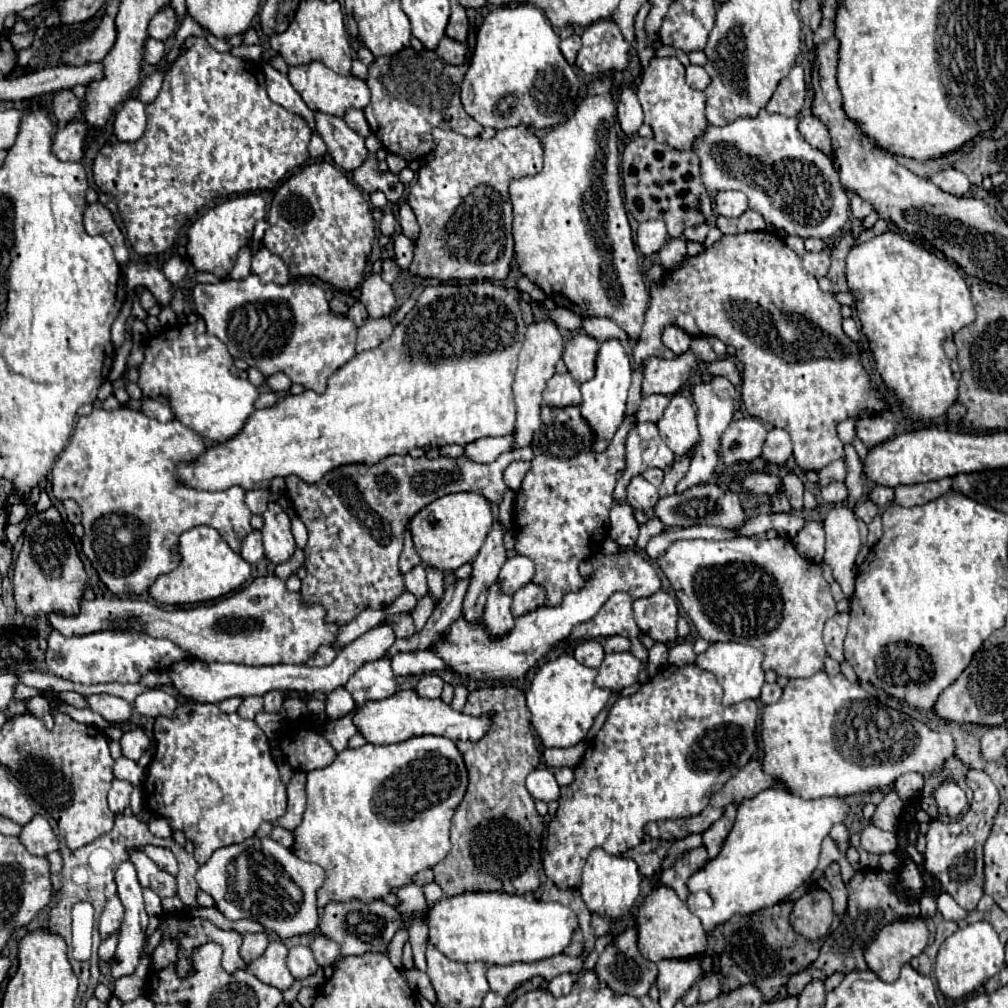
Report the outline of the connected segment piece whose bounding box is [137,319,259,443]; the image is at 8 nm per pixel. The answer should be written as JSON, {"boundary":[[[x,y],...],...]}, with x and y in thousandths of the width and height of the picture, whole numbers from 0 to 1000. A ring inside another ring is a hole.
{"boundary":[[[197,316],[191,322],[166,324],[146,338],[144,358],[138,364],[136,382],[148,396],[164,392],[174,414],[182,418],[182,422],[209,438],[221,439],[241,426],[243,418],[253,408],[251,400],[257,394],[257,388],[249,378],[229,372],[229,362],[231,354],[223,340],[213,332],[207,332],[203,328],[203,318]]]}

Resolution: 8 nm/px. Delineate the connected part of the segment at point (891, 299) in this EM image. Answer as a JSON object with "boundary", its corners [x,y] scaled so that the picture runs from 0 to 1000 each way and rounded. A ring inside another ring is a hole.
{"boundary":[[[880,229],[844,245],[840,253],[840,283],[848,297],[850,314],[862,338],[868,364],[880,386],[886,388],[894,408],[902,416],[930,416],[938,412],[939,406],[949,398],[951,378],[945,374],[941,364],[943,358],[936,348],[936,340],[939,334],[947,334],[951,326],[967,318],[963,289],[951,265],[939,257],[932,257],[928,251],[896,235],[894,231]]]}

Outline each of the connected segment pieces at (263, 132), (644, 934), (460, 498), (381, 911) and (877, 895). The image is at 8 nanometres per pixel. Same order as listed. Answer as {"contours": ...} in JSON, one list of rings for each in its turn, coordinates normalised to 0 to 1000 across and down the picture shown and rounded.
{"contours":[[[[188,37],[188,39],[184,39],[184,47],[182,47],[180,55],[174,59],[174,63],[170,64],[170,68],[166,70],[166,74],[162,78],[162,86],[160,86],[156,98],[152,102],[148,102],[144,108],[146,108],[144,134],[138,140],[132,140],[132,142],[104,144],[98,150],[98,154],[94,156],[94,162],[92,162],[94,184],[96,184],[98,189],[114,195],[116,205],[118,205],[118,213],[120,213],[122,223],[126,227],[126,237],[128,237],[130,245],[134,247],[134,251],[138,251],[138,253],[156,253],[156,251],[162,251],[164,247],[168,247],[170,241],[174,239],[178,227],[184,223],[184,219],[188,215],[191,215],[207,199],[211,199],[215,195],[223,195],[223,193],[233,193],[233,191],[249,191],[249,189],[271,188],[281,176],[285,176],[287,172],[291,172],[297,166],[301,166],[303,160],[307,158],[305,144],[307,144],[307,138],[311,134],[309,128],[305,128],[305,122],[297,114],[285,110],[283,106],[279,106],[279,104],[275,104],[275,102],[271,102],[267,98],[265,88],[263,88],[263,76],[261,76],[259,64],[243,61],[239,57],[231,57],[229,53],[217,53],[205,43],[203,37]]],[[[660,878],[648,882],[638,898],[634,900],[632,910],[634,924],[634,943],[640,951],[652,955],[652,951],[697,951],[701,949],[701,926],[695,914],[684,904],[682,896],[672,890],[668,882]]],[[[449,489],[436,493],[428,501],[420,503],[406,519],[412,547],[422,561],[434,563],[438,566],[451,566],[461,559],[469,559],[483,525],[487,525],[489,509],[485,497],[475,489]]],[[[348,894],[348,896],[328,896],[328,898],[322,898],[320,902],[320,908],[318,908],[318,914],[316,914],[316,920],[318,920],[318,926],[330,934],[336,936],[338,939],[338,947],[360,947],[360,945],[382,945],[390,928],[396,924],[396,922],[404,922],[406,926],[406,936],[410,939],[410,955],[412,955],[412,961],[416,963],[422,963],[424,961],[424,955],[422,955],[422,939],[424,939],[424,906],[426,906],[426,900],[424,902],[418,902],[418,904],[412,904],[412,906],[406,906],[406,908],[400,908],[396,906],[392,900],[380,896],[380,894],[370,894],[368,898],[360,898],[358,894]]],[[[876,862],[850,864],[846,868],[844,876],[840,878],[840,882],[844,880],[844,888],[842,888],[842,900],[840,900],[840,906],[836,910],[836,916],[832,916],[832,920],[824,928],[818,930],[818,936],[814,939],[811,953],[803,961],[799,961],[797,965],[791,965],[789,969],[785,969],[785,973],[781,975],[783,987],[793,987],[797,983],[797,979],[801,975],[805,975],[807,971],[818,973],[826,965],[844,965],[844,963],[860,961],[860,957],[856,953],[856,943],[870,930],[870,926],[890,910],[912,908],[912,896],[906,892],[900,892],[896,888],[890,888],[886,884],[888,876],[890,876],[888,866],[880,866]]]]}

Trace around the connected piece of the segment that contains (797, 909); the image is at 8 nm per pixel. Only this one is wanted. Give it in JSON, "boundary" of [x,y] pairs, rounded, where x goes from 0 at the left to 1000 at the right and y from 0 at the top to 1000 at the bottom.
{"boundary":[[[803,882],[795,892],[789,894],[785,906],[785,918],[801,932],[814,932],[824,920],[826,904],[824,890],[816,882]]]}

